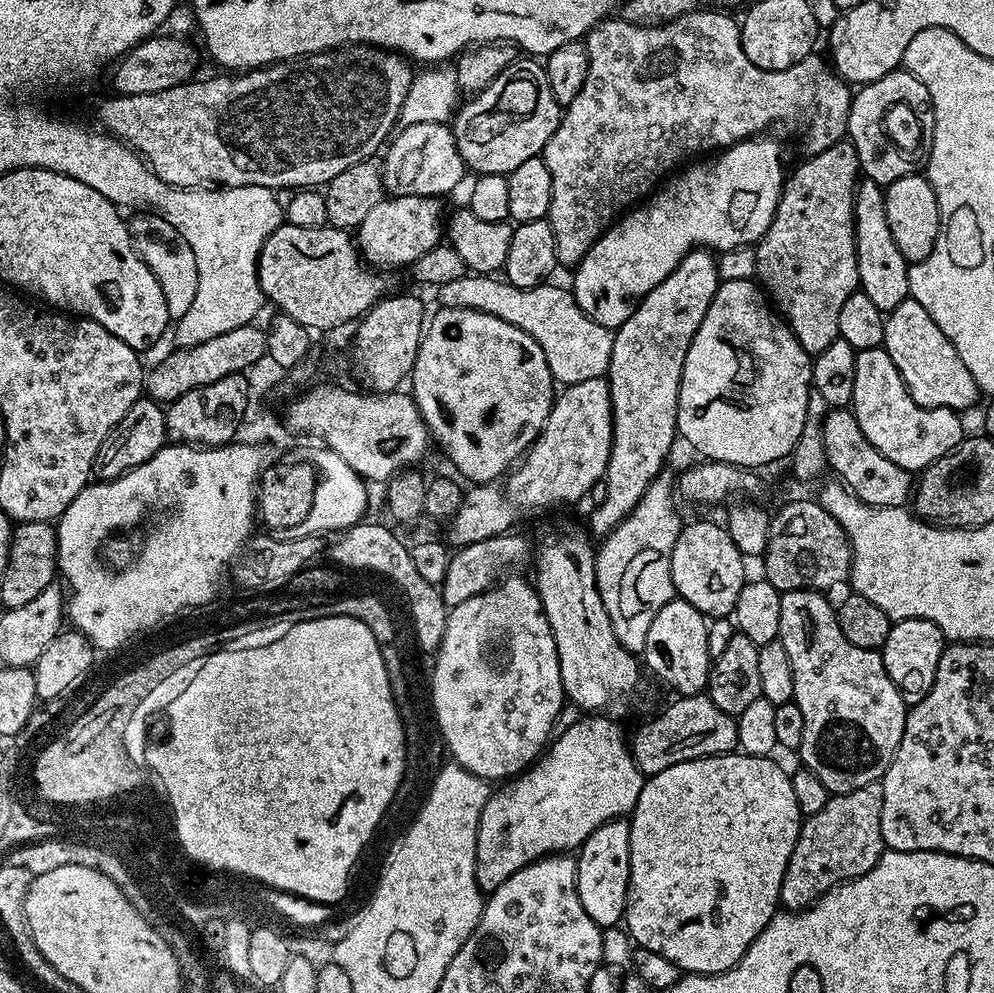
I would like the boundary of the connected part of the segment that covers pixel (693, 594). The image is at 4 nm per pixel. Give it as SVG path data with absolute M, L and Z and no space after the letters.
M696 520L693 524L685 523L678 534L678 542L674 542L672 555L672 581L676 587L676 596L690 602L706 618L727 617L738 602L738 594L746 582L744 576L746 557L734 546L727 527L723 523L711 524L708 520Z

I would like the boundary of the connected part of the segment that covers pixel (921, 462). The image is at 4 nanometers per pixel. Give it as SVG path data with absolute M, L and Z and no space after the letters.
M881 346L862 348L856 354L854 394L850 411L856 415L862 434L890 462L919 474L947 452L953 452L965 439L961 413L951 408L924 408L914 402L904 379L894 366L890 354Z

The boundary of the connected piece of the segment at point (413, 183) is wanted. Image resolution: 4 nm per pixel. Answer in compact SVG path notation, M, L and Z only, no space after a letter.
M418 122L417 125L411 125L408 128L401 127L391 137L387 148L383 153L383 156L385 156L384 160L382 159L382 171L384 173L384 190L388 196L435 196L444 198L447 192L454 191L464 180L466 165L456 145L452 129L447 123Z

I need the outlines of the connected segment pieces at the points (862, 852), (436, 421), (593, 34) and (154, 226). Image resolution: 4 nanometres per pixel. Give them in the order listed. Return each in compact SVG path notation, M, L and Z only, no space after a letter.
M882 783L829 795L826 806L800 825L800 833L782 878L780 904L790 912L811 908L831 888L847 880L857 880L869 872L885 850L882 838Z
M440 306L437 309L433 316L431 313L430 324L440 328L440 336L428 334L421 340L410 377L410 395L416 401L431 439L440 443L441 450L465 481L476 484L499 481L539 438L552 409L554 381L546 354L542 354L542 346L538 346L526 330L494 314L469 308Z
M693 10L684 16L678 17L676 20L656 24L652 27L631 24L621 18L609 18L603 20L601 24L596 25L596 27L588 31L586 37L586 43L588 45L586 82L582 84L582 90L578 92L578 98L574 98L574 102L570 102L563 109L558 130L554 132L550 138L550 142L546 142L542 153L542 159L546 162L546 170L550 170L550 182L552 183L552 198L546 219L550 227L554 230L557 265L579 265L581 258L586 255L586 253L592 249L592 245L612 227L614 221L621 213L631 209L637 202L643 201L669 173L679 169L685 162L696 158L691 158L691 156L696 156L699 152L712 154L717 150L731 148L732 145L740 144L743 140L756 138L761 134L767 133L764 131L766 131L767 128L774 127L775 124L785 124L788 128L800 128L800 136L804 139L805 153L807 153L808 156L817 156L822 150L841 143L841 141L845 139L848 131L848 115L850 114L850 106L852 105L854 92L853 89L829 67L826 60L826 65L824 65L823 58L820 57L819 54L813 54L802 58L802 62L798 62L786 70L762 70L758 66L754 66L754 62L750 62L750 58L746 58L746 50L742 50L740 24L737 23L737 21L732 21L731 18L728 17L731 15L729 15L727 11L715 11L716 12L700 12L700 10Z
M136 212L133 217L128 220L128 233L142 262L150 266L154 278L158 278L158 286L162 286L162 294L166 294L169 317L180 320L194 303L194 294L198 294L198 262L194 262L194 250L190 250L190 242L186 242L166 218L153 216L151 212Z

